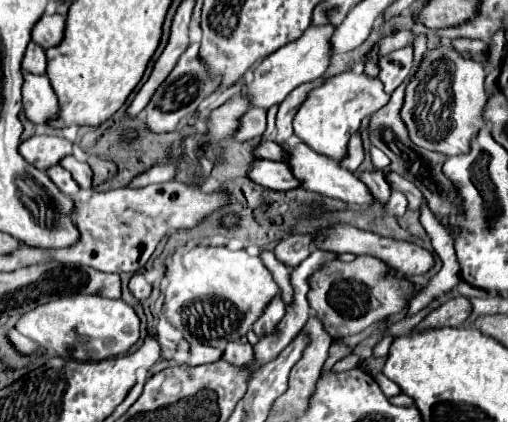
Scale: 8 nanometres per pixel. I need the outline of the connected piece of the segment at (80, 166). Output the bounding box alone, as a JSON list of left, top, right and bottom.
[60,156,92,190]

